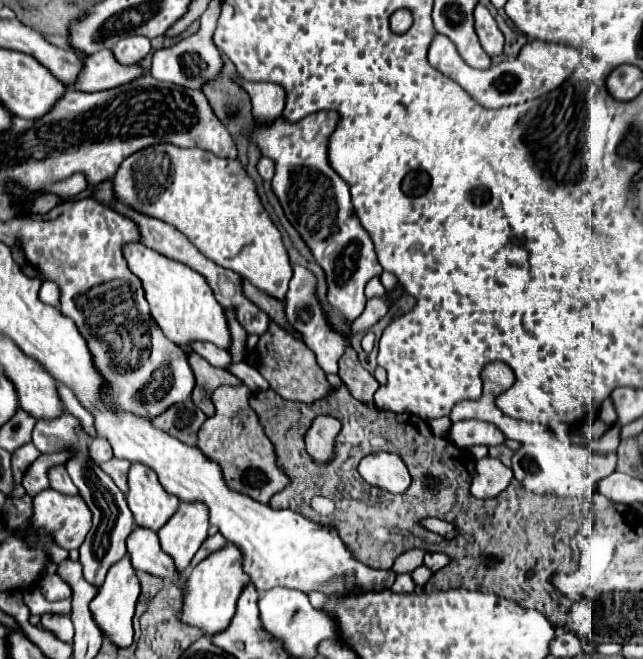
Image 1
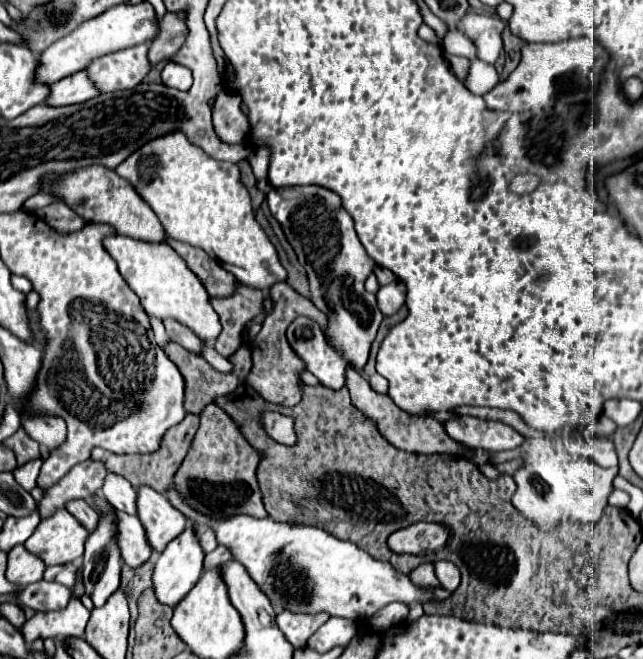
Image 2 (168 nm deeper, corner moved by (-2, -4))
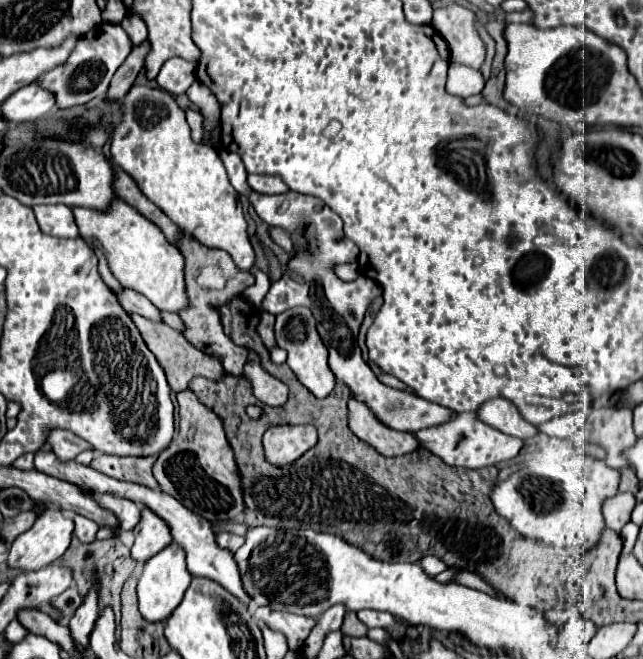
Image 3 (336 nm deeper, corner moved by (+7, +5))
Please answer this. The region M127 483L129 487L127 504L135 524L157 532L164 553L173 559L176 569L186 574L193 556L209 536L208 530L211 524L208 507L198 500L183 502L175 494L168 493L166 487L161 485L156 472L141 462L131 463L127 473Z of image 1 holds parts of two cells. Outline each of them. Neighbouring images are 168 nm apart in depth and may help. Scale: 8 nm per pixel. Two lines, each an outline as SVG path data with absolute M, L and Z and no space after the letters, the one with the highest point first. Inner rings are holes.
M141 462L131 463L127 483L127 504L135 524L157 532L173 517L181 500L168 493L156 472Z
M180 501L173 517L157 531L160 547L168 554L175 568L186 574L193 556L208 535L209 510L204 502Z

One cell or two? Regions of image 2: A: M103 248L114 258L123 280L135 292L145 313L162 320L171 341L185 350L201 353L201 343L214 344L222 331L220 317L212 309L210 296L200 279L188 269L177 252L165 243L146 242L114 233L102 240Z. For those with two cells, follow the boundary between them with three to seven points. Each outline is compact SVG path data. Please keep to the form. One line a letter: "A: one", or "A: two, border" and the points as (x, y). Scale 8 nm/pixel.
A: two, border (162, 320), (168, 316), (179, 321), (202, 341)

